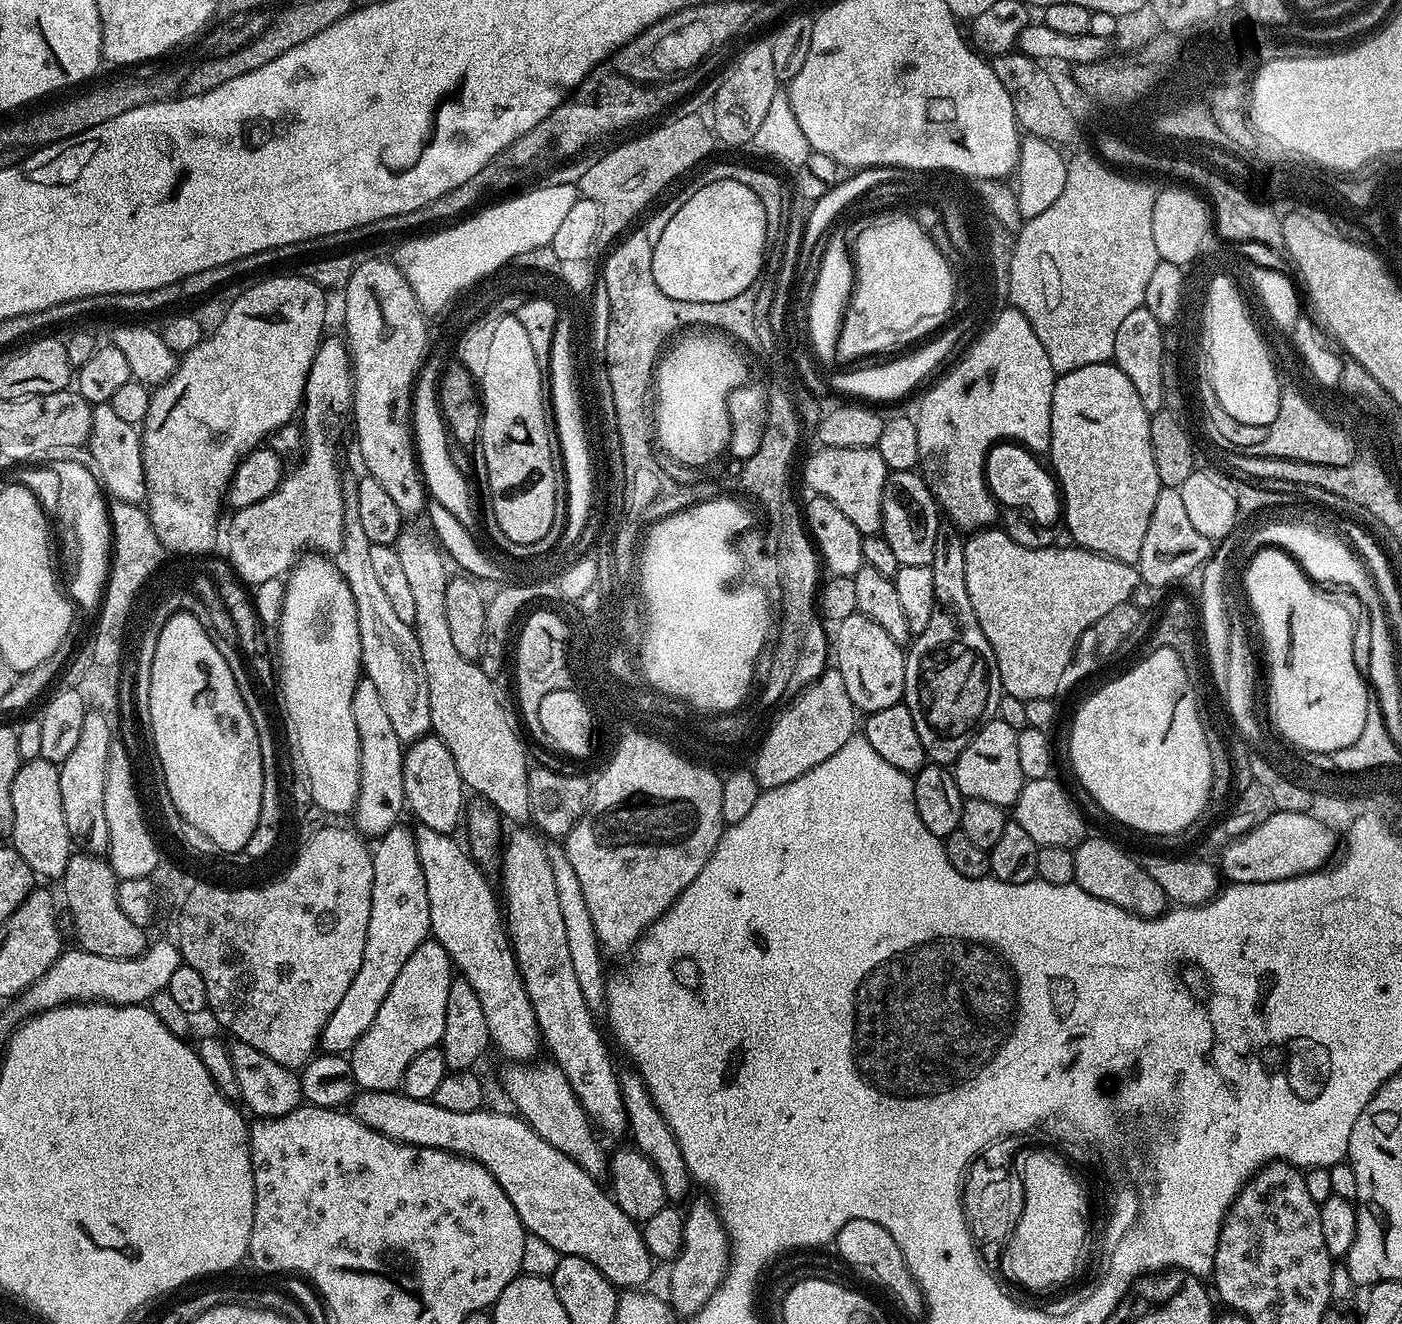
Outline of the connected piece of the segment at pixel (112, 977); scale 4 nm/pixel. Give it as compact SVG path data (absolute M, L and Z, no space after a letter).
M171 939L156 940L147 945L142 956L134 958L106 958L98 954L90 954L79 946L69 947L60 953L60 957L38 978L38 982L30 985L25 992L15 997L12 1012L19 1018L35 1016L48 1008L57 1008L63 1004L77 1002L103 1002L106 1004L147 1005L154 994L165 991L174 970L182 963L180 949Z

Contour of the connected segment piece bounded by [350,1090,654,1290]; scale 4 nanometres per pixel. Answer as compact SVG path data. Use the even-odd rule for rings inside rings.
M402 1090L357 1091L350 1101L350 1114L391 1140L413 1144L415 1148L453 1152L478 1162L494 1174L498 1186L518 1210L525 1232L542 1238L561 1256L586 1258L617 1289L640 1290L651 1278L654 1261L646 1250L641 1225L616 1205L609 1189L605 1185L603 1188L597 1177L586 1174L562 1150L554 1150L519 1115L495 1110L458 1114L458 1110L442 1110L431 1100L410 1098Z

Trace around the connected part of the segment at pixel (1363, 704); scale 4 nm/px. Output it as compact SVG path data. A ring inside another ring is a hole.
M1264 547L1248 561L1243 570L1244 590L1243 595L1248 596L1248 604L1260 623L1260 632L1264 635L1264 652L1268 655L1268 688L1266 687L1266 705L1270 713L1271 723L1275 731L1294 742L1298 747L1311 752L1331 754L1341 748L1350 746L1362 734L1362 726L1366 726L1366 710L1370 699L1370 688L1366 683L1365 673L1356 665L1356 624L1352 621L1352 612L1340 600L1331 596L1331 591L1325 590L1321 585L1309 580L1303 568L1296 563L1283 549L1277 547Z

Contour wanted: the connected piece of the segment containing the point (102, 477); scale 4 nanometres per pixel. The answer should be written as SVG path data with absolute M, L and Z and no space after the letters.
M111 402L98 404L92 410L92 425L86 445L86 452L92 455L91 467L104 492L112 500L121 500L131 504L143 505L148 499L146 490L146 474L142 462L142 446L140 445L140 428L130 422L125 422L114 411Z

